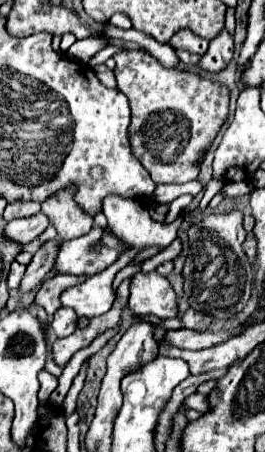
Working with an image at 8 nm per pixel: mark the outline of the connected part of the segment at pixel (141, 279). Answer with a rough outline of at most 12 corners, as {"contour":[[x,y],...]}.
{"contour":[[157,271],[131,277],[135,317],[175,317],[175,293]]}

